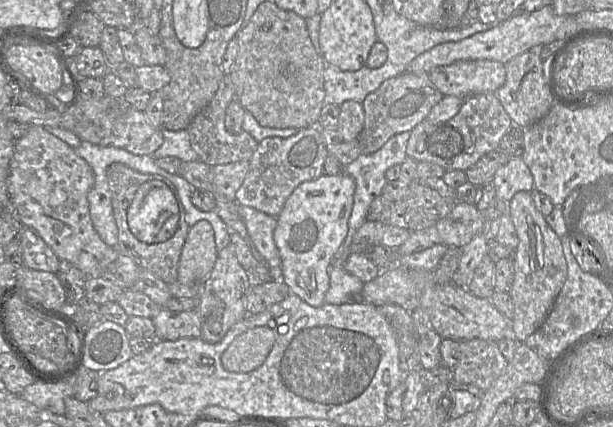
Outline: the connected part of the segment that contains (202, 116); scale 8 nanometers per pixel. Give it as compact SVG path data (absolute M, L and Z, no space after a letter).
M225 74L211 101L193 118L187 127L192 149L198 159L210 166L223 165L238 161L249 161L258 142L246 131L232 134L225 128L225 113L230 102L235 98L235 88L229 74Z

